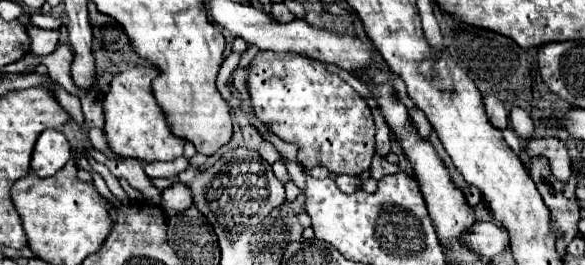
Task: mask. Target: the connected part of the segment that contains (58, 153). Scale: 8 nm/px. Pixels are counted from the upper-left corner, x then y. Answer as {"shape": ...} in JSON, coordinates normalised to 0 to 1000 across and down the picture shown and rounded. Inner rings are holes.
{"shape":[[[77,487],[56,562],[53,645],[67,668],[87,668],[121,600],[121,547],[108,502]]]}

